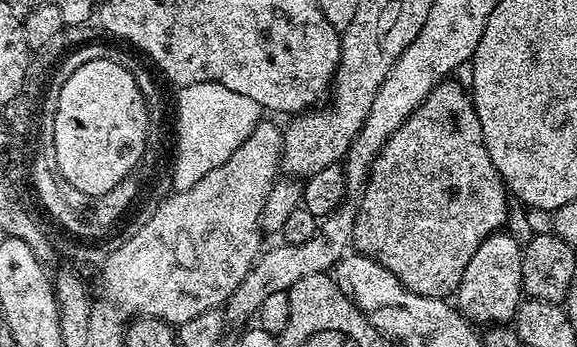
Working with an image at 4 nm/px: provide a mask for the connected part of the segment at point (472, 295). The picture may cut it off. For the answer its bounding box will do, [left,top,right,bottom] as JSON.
[455,231,523,326]

